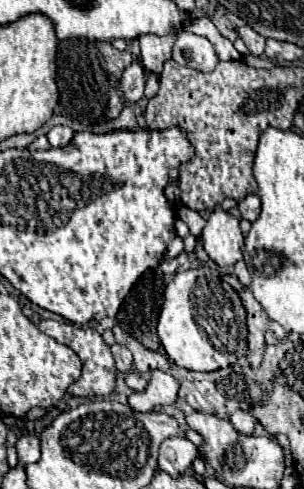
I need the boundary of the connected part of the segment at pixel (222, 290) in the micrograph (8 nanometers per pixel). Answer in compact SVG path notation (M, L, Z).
M210 266L178 272L166 286L164 304L158 320L158 338L168 358L188 370L214 372L236 360L236 354L246 356L248 328L246 312L236 290L220 278Z

